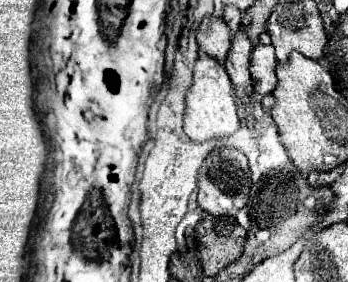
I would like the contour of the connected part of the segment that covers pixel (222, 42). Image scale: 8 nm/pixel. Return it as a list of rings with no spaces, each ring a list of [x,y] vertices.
[[[204,16],[196,30],[196,40],[198,40],[200,50],[204,50],[204,54],[216,58],[218,62],[222,62],[228,56],[230,30],[222,18]]]

